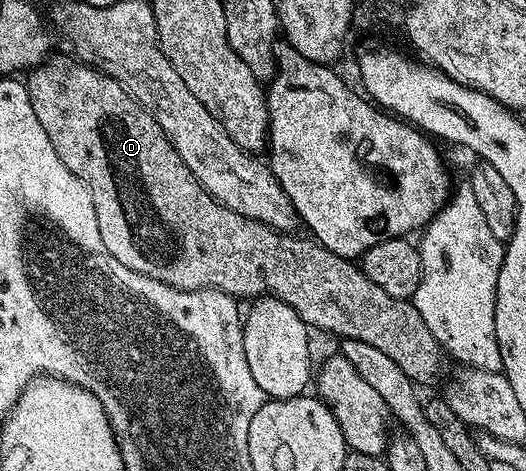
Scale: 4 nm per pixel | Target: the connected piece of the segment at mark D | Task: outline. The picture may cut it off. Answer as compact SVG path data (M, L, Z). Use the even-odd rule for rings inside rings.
M73 57L54 58L39 63L25 80L32 109L36 109L36 118L44 125L44 133L48 133L48 141L52 141L60 161L88 185L96 209L96 225L100 225L100 241L120 265L128 265L136 273L181 291L212 289L239 300L269 297L284 301L315 332L327 331L338 335L339 340L365 341L381 349L415 384L430 383L441 373L442 346L432 337L432 329L424 325L424 317L420 317L411 300L388 297L380 285L368 281L357 262L332 253L313 238L297 239L297 234L279 233L258 219L249 219L217 203L184 165L152 113L145 111L121 85Z

